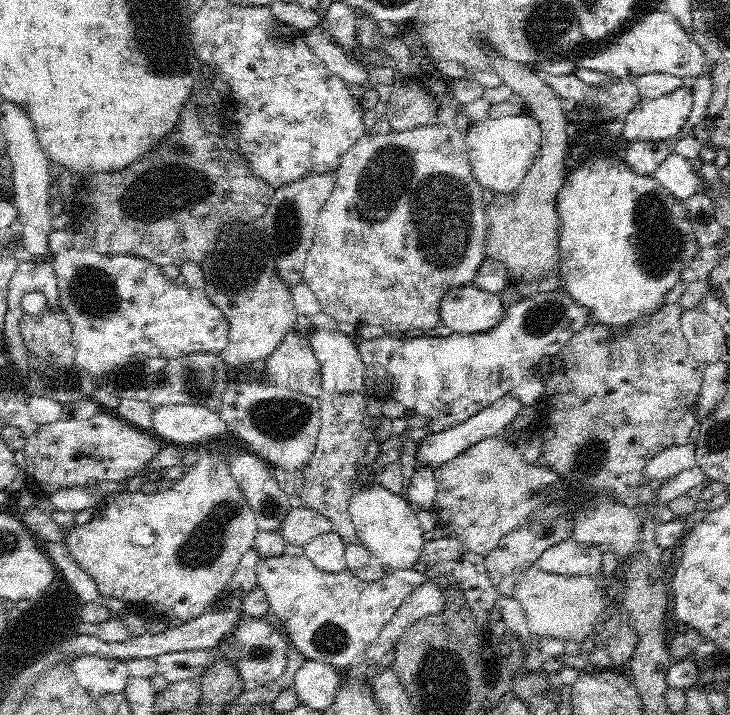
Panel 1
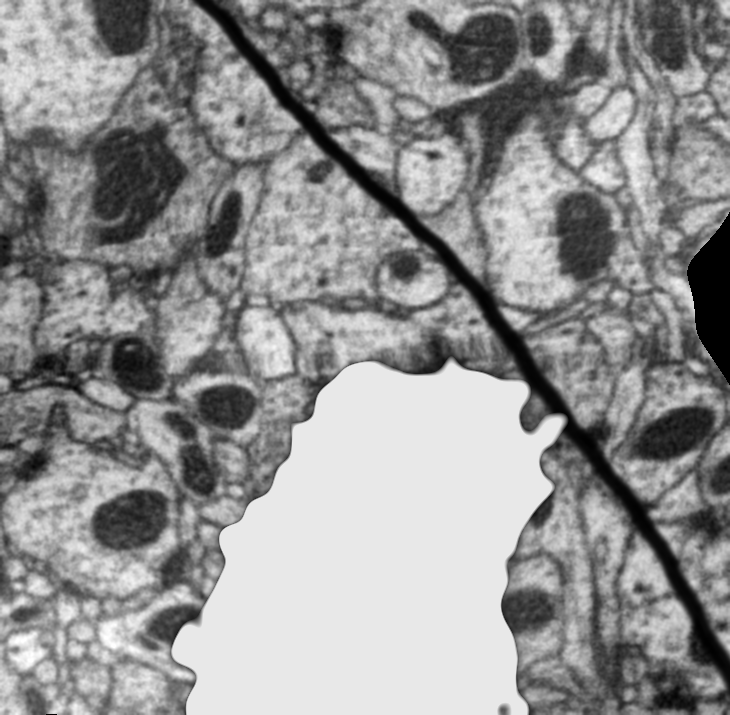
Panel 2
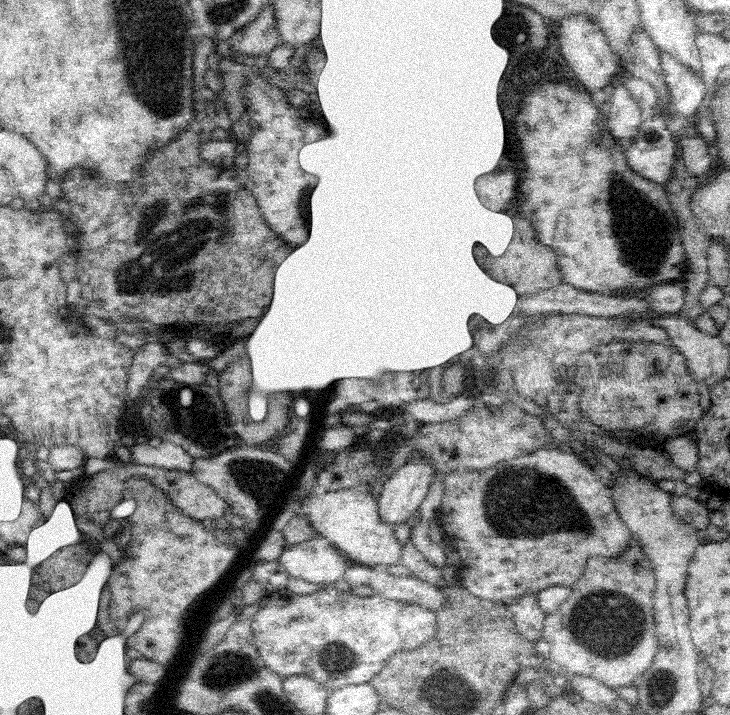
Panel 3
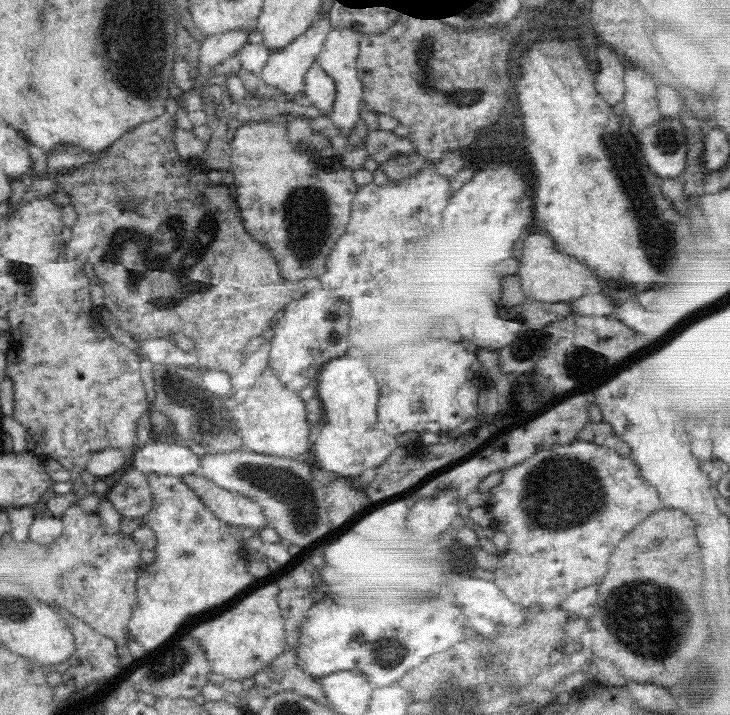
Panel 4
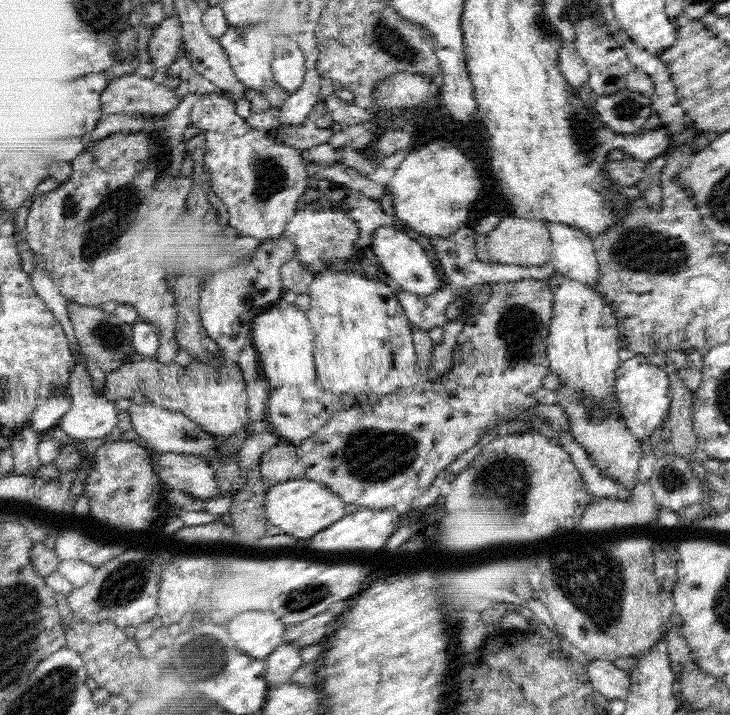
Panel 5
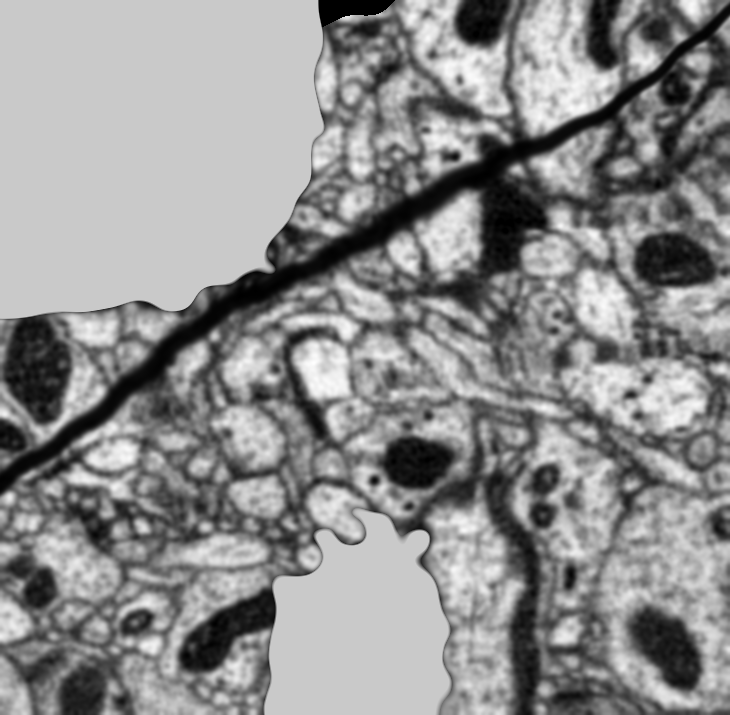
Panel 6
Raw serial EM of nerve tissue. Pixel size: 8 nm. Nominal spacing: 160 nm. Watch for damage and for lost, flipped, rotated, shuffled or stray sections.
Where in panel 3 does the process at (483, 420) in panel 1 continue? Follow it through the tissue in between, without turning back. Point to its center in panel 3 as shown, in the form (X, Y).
(409, 484)

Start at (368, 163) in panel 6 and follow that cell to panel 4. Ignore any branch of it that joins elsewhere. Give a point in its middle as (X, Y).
(321, 89)

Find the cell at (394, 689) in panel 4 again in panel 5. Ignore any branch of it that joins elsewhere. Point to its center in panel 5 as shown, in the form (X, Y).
(285, 661)

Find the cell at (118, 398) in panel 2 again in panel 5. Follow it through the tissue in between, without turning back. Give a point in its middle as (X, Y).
(92, 416)

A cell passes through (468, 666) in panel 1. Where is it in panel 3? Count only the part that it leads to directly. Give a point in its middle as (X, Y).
(449, 688)

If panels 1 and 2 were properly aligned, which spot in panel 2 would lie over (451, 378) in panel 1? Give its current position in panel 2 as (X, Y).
(407, 351)

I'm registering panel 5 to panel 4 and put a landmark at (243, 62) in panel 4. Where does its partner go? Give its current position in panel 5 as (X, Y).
(208, 23)

